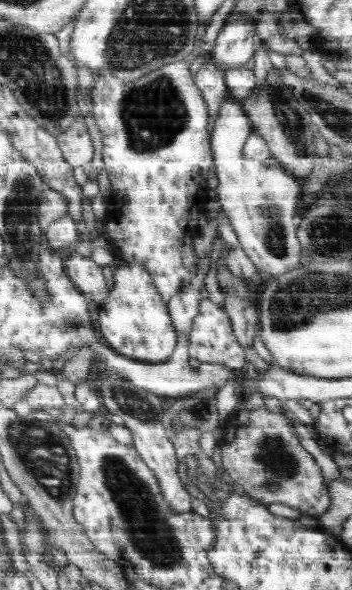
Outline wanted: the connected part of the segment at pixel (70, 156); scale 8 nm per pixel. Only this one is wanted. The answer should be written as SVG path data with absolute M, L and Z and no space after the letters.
M79 116L67 130L57 135L56 139L67 163L72 167L89 168L91 160L95 156L95 148L87 131L87 125L85 125L85 117Z

